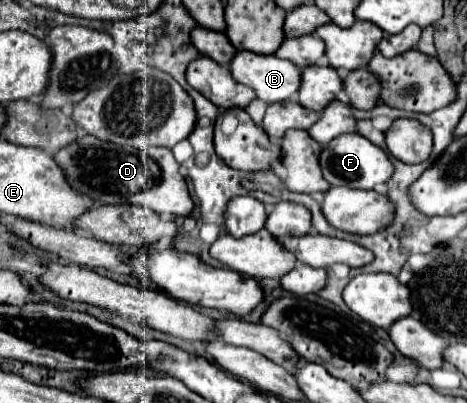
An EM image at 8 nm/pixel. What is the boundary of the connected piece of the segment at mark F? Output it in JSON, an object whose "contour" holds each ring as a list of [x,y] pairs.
{"contour":[[[344,133],[332,139],[328,145],[322,147],[318,161],[320,161],[322,175],[330,185],[344,185],[352,189],[372,189],[378,183],[386,183],[388,177],[392,175],[392,163],[388,155],[358,133]]]}

